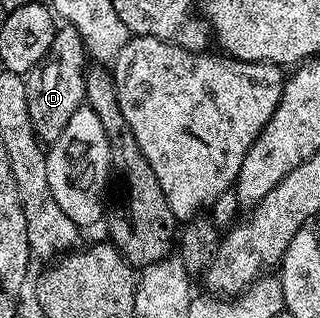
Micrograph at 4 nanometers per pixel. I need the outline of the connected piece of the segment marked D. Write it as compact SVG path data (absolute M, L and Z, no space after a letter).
M62 24L53 36L51 47L47 55L41 60L36 71L24 74L27 87L27 112L31 115L31 127L35 127L35 135L41 141L42 146L48 147L63 135L63 127L71 120L71 115L79 111L85 105L85 71L87 68L87 56L84 41L75 26Z

